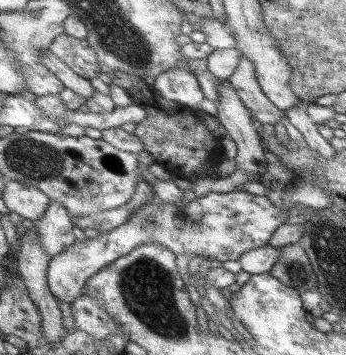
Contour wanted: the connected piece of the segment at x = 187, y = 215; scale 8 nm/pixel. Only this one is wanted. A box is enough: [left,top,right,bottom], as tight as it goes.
[46,189,288,303]

